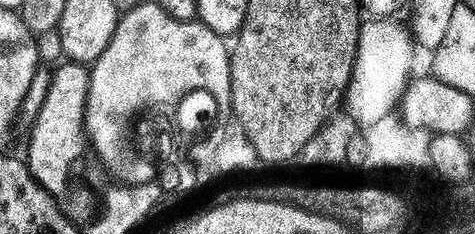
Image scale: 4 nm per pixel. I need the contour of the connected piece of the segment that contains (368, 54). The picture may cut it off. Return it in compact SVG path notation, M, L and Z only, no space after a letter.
M372 18L361 27L356 51L356 65L352 68L352 81L346 93L347 111L361 125L369 126L379 119L393 115L392 107L401 103L409 87L408 75L412 72L414 40L409 29L392 18Z

